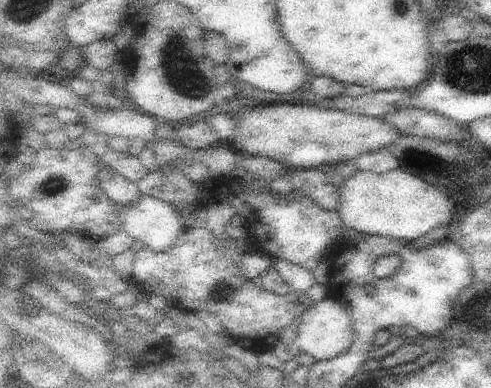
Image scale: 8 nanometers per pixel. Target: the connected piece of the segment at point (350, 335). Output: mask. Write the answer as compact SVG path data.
M326 298L321 303L313 304L302 315L294 335L294 350L306 353L317 361L332 360L350 348L354 337L355 332L350 313L334 298Z

